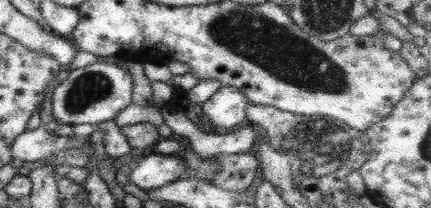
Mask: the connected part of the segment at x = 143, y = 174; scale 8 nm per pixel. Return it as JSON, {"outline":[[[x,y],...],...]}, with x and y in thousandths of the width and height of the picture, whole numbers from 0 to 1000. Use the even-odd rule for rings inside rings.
{"outline":[[[418,740],[341,745],[304,817],[297,875],[327,913],[360,913],[415,865],[427,808],[432,788]]]}

